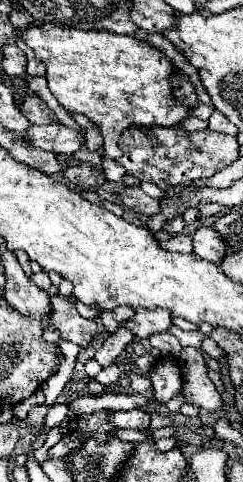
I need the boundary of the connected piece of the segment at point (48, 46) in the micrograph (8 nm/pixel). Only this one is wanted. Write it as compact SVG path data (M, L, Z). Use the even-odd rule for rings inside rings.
M42 24L24 30L22 38L36 52L36 58L46 64L48 88L56 100L66 110L88 116L100 128L106 158L122 156L118 138L128 126L178 126L190 114L188 106L178 104L172 94L170 78L178 68L164 52L142 44L134 36Z

